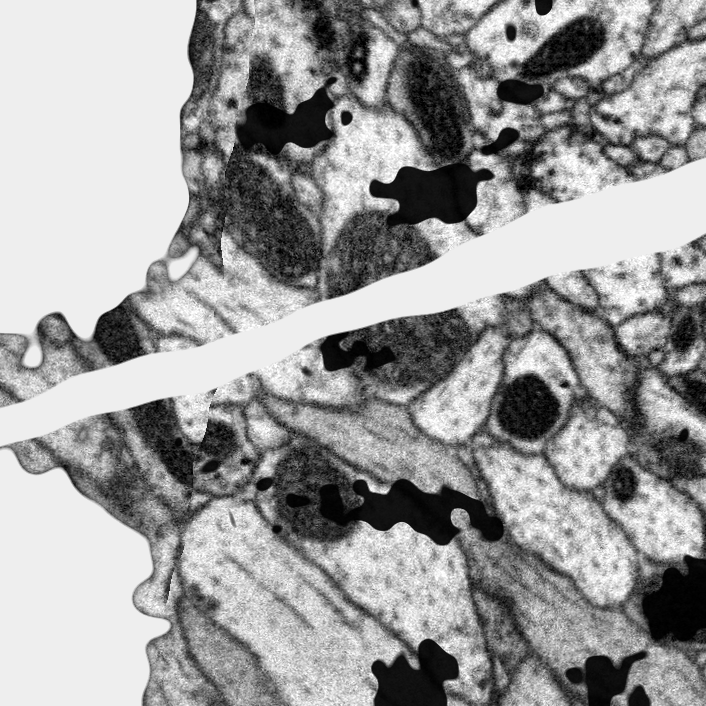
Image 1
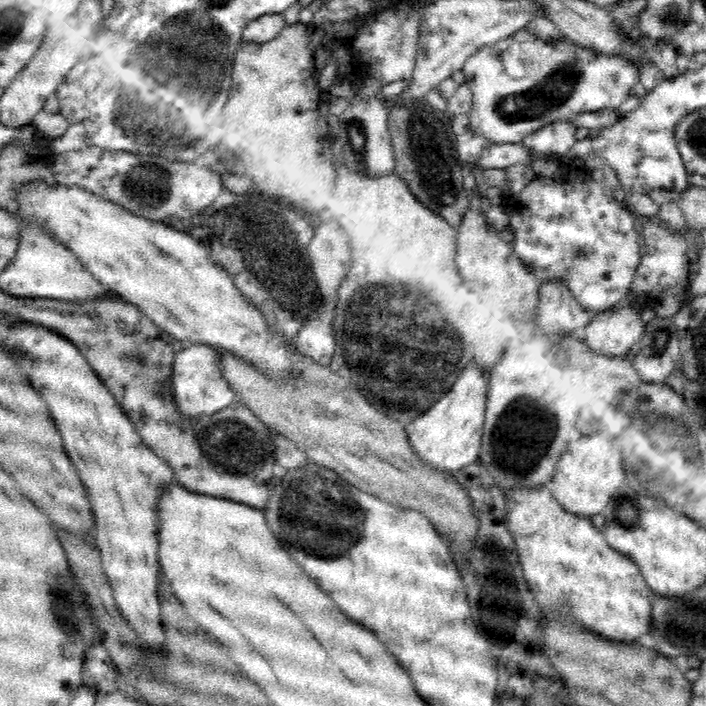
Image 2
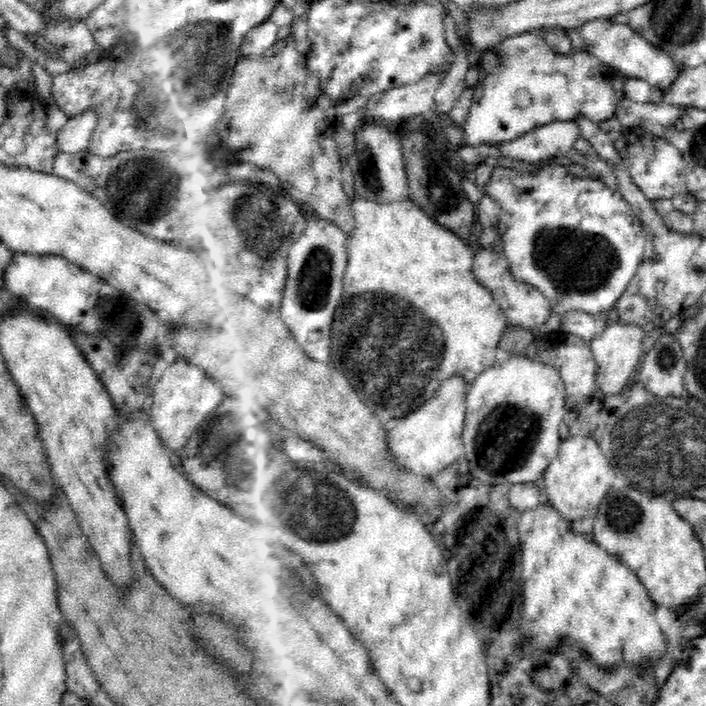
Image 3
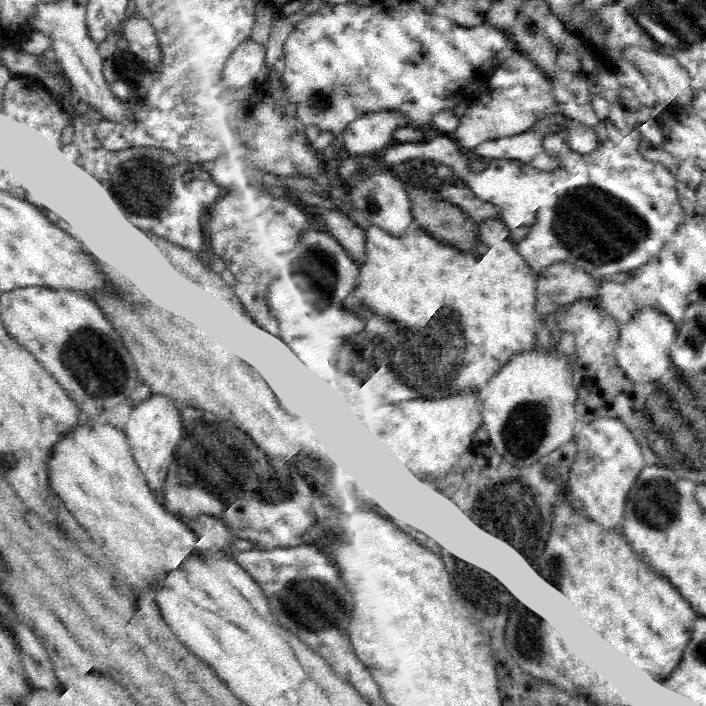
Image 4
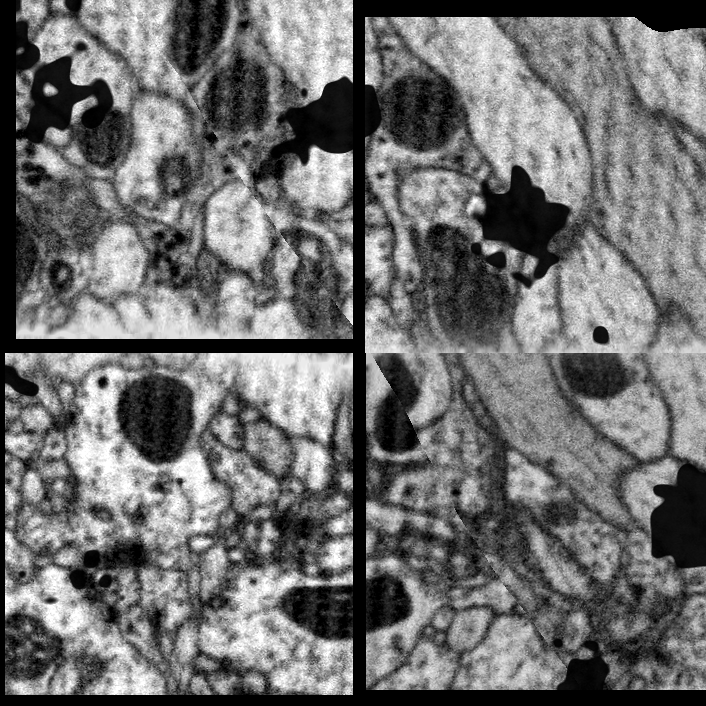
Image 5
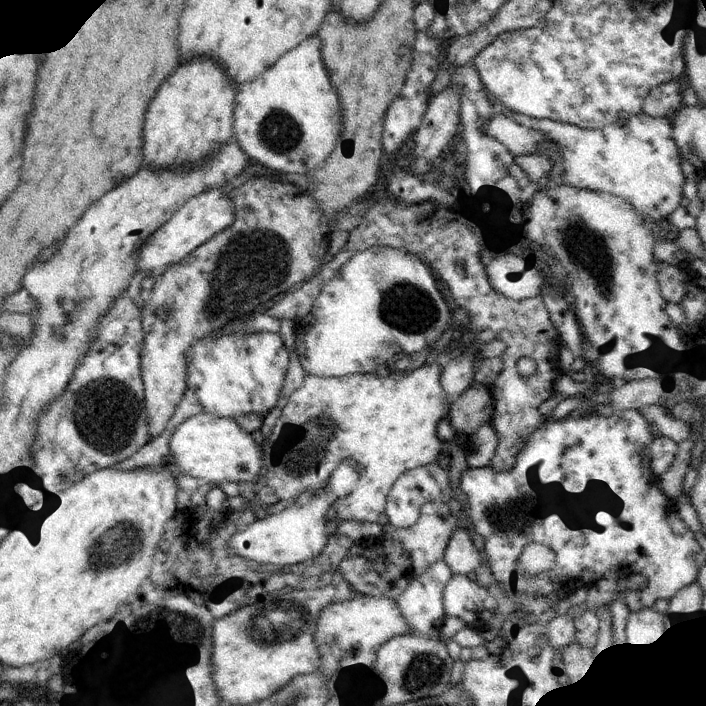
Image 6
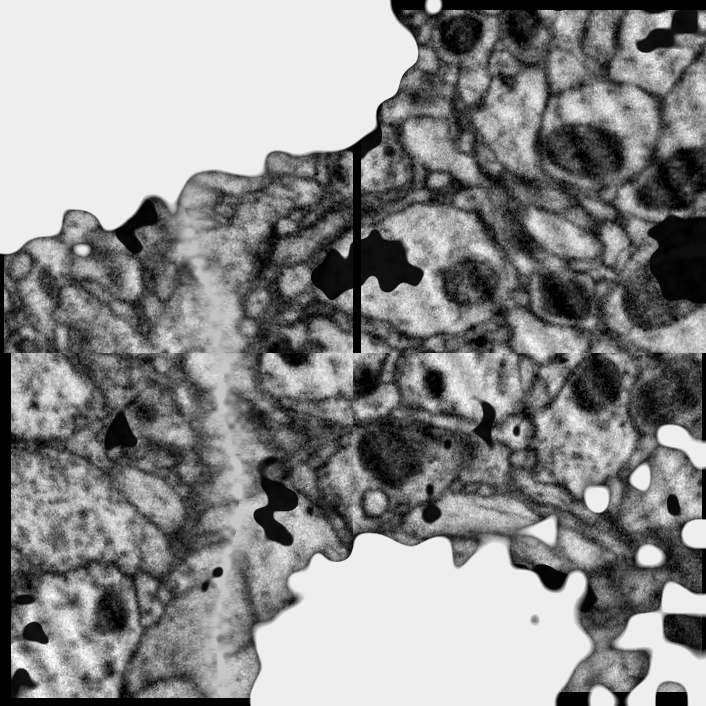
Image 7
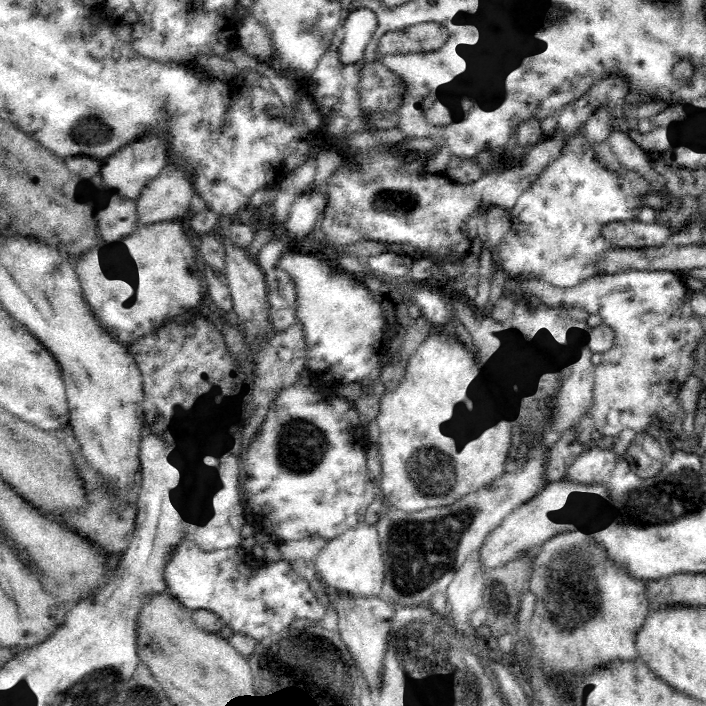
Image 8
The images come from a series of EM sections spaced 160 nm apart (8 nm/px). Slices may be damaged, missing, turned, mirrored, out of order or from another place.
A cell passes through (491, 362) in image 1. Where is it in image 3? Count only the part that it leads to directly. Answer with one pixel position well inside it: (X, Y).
(427, 441)

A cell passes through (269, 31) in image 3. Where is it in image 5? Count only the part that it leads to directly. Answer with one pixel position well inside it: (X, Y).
(467, 629)

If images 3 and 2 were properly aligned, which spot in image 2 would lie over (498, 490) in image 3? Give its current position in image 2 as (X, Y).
(508, 506)

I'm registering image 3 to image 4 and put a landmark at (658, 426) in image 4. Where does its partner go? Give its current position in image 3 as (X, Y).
(633, 453)

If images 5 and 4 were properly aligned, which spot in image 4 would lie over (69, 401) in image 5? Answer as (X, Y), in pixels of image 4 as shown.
(684, 227)

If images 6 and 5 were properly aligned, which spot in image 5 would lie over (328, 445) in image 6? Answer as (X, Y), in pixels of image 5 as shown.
(303, 285)

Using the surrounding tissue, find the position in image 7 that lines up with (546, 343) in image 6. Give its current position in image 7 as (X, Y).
(185, 295)

